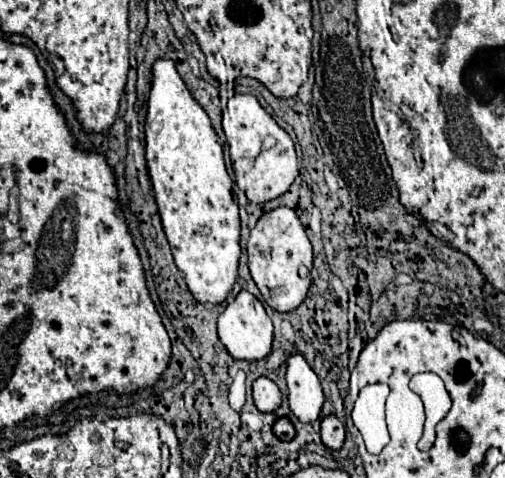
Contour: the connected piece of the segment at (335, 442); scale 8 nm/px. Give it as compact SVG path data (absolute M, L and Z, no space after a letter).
M328 415L328 417L322 419L320 437L322 437L322 443L328 449L338 451L344 445L344 433L346 433L346 427L344 427L342 421L338 421L336 415Z

